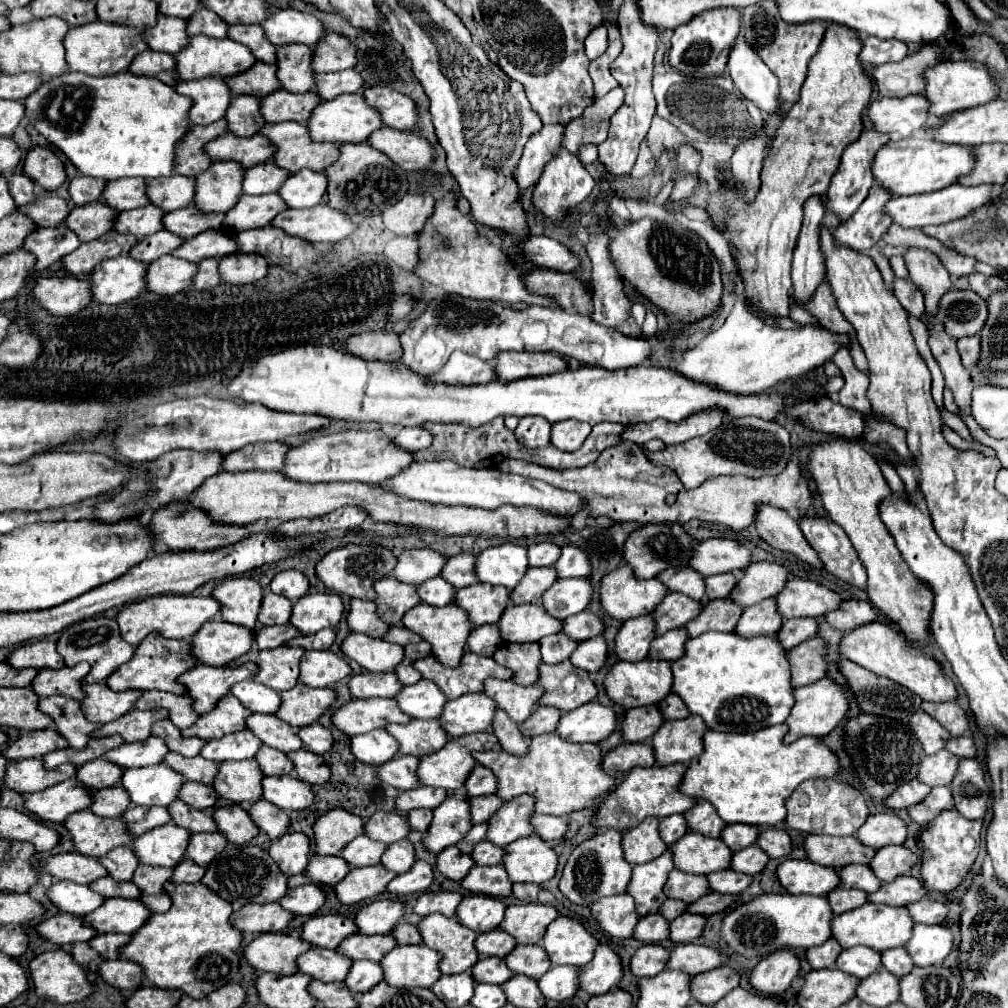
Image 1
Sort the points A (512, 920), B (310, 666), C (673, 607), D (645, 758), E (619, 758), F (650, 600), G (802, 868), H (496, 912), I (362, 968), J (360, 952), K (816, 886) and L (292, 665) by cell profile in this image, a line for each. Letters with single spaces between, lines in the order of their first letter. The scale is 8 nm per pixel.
A
B
C
D E
F
G K
H
I
J
L

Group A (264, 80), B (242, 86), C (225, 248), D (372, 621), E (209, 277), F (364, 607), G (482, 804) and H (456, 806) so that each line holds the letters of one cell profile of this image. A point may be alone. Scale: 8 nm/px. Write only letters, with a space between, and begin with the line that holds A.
A B
C
D F
E
G
H

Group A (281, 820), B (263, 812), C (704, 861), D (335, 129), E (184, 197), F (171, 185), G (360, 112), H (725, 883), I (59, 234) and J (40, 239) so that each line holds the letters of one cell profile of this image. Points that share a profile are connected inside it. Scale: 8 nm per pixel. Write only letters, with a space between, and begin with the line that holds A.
A B
C
D G
E F
H
I J

